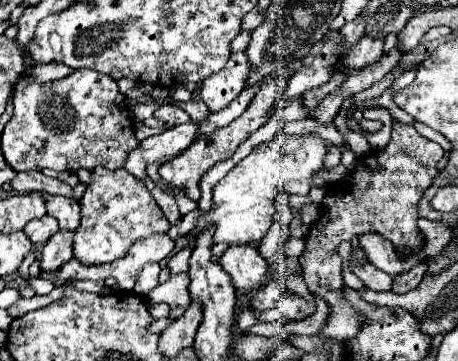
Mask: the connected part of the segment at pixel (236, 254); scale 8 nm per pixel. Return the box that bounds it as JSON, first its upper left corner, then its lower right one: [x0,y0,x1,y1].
[219,246,271,290]

